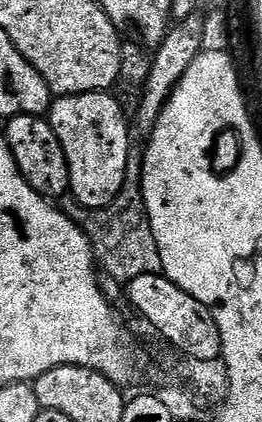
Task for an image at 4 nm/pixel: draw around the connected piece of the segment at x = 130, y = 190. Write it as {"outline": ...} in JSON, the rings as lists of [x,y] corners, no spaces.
{"outline":[[[130,96],[122,102],[124,117],[128,123],[128,155],[127,175],[124,176],[124,185],[119,195],[106,208],[88,210],[89,219],[83,223],[85,235],[93,249],[96,264],[113,279],[117,279],[121,285],[141,275],[161,273],[162,259],[159,255],[158,244],[155,243],[154,232],[151,231],[150,217],[146,213],[145,200],[141,193],[142,167],[145,165],[145,150],[152,137],[153,127],[156,124],[156,116],[143,108],[138,96]]]}

